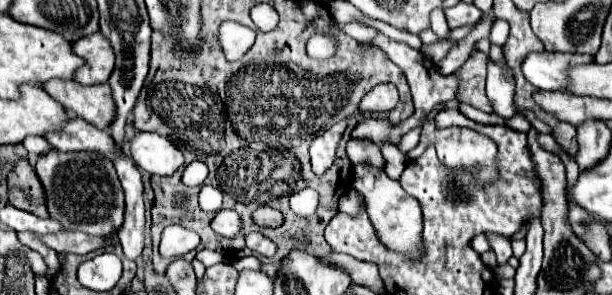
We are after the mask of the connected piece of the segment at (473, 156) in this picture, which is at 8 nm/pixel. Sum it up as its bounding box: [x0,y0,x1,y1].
[408,120,496,185]

